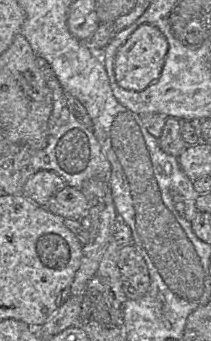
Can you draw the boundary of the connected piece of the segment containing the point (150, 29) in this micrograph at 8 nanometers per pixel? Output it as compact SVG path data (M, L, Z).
M148 24L140 26L115 56L114 74L117 84L125 90L143 91L159 78L167 52L167 39L159 29Z

